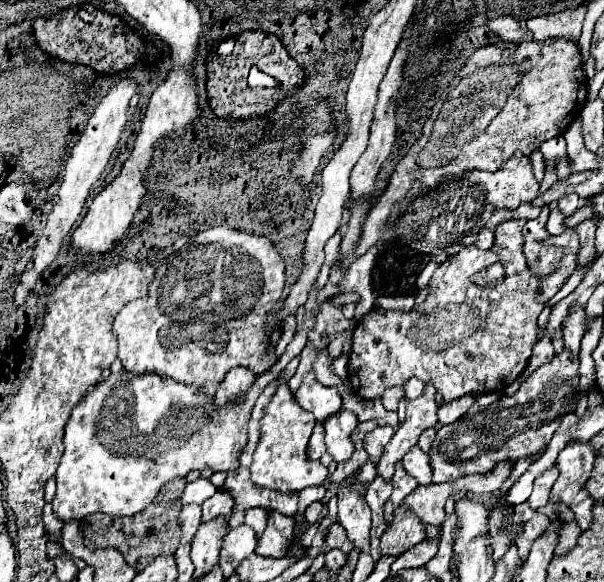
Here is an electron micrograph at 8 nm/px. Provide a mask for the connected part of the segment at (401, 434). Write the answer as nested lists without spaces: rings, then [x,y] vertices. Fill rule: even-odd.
[[[424,384],[424,394],[406,406],[406,420],[400,424],[398,432],[392,436],[384,448],[382,458],[376,464],[376,472],[386,480],[394,474],[394,464],[404,458],[404,454],[418,442],[418,436],[426,428],[434,428],[438,422],[438,404],[434,400],[434,384]]]

